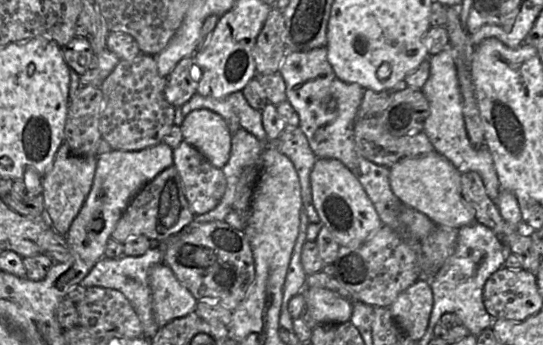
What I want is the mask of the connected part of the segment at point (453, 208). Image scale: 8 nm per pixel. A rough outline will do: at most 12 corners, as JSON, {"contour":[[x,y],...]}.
{"contour":[[438,152],[389,168],[392,192],[437,226],[476,221]]}

